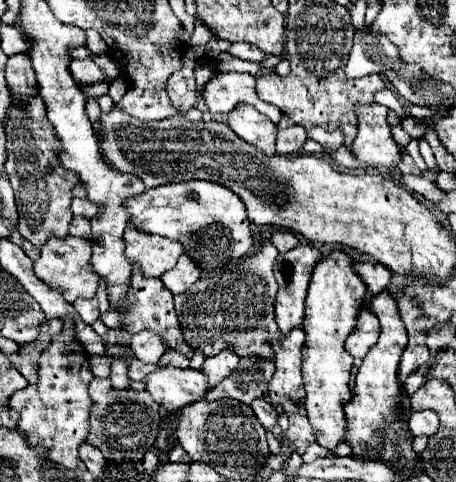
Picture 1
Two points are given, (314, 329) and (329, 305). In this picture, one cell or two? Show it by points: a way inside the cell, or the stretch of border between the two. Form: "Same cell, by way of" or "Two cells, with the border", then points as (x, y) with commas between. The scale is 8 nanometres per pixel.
Same cell, by way of (324, 318)

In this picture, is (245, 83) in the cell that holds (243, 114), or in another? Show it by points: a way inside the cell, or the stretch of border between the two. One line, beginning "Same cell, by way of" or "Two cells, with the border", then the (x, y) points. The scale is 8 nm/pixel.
Two cells, with the border (227, 115), (239, 104), (245, 103), (254, 106), (258, 111), (267, 116), (273, 124), (277, 125)

